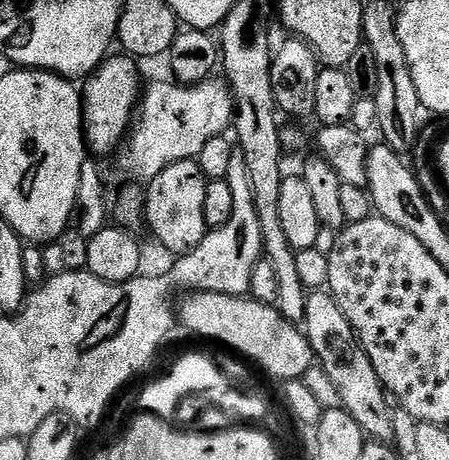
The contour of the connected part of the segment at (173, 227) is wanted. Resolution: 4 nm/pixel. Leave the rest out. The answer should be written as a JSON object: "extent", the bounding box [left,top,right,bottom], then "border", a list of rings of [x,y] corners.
{"extent":[143,160,209,255],"border":[[[197,160],[171,163],[147,182],[143,189],[145,199],[144,224],[149,225],[153,237],[172,255],[189,253],[206,235],[203,202],[207,200],[209,181],[203,175]]]}

